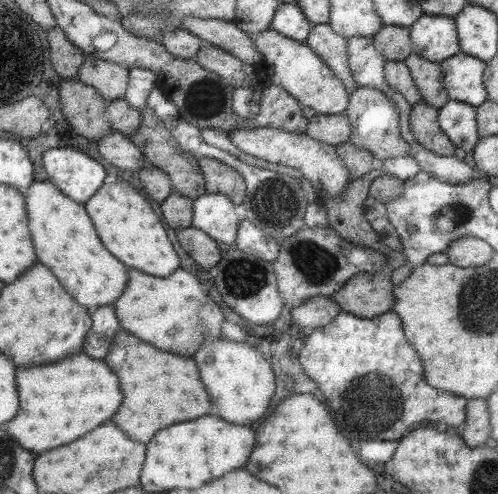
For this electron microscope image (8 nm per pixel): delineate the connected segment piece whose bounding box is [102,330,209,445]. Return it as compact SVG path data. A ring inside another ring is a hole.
M122 330L113 338L113 352L109 352L102 360L111 370L115 370L123 400L111 420L129 438L133 438L134 442L146 445L153 434L161 430L161 426L171 426L173 422L209 414L209 398L191 358L179 358L167 352L159 352L157 348Z

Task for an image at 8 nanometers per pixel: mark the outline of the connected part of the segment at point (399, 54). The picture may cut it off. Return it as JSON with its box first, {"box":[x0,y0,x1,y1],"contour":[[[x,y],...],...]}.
{"box":[372,25,412,61],"contour":[[[383,25],[372,39],[387,61],[403,61],[412,54],[408,27]]]}

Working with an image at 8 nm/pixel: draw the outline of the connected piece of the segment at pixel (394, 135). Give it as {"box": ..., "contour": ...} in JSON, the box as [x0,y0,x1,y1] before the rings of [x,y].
{"box":[344,87,409,160],"contour":[[[358,87],[357,90],[354,90],[348,96],[348,103],[344,113],[349,125],[351,125],[348,142],[369,151],[377,160],[409,155],[409,144],[401,138],[401,132],[397,124],[399,109],[377,88]]]}

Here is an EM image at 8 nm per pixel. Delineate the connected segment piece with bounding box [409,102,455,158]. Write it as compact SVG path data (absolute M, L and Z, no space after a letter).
M420 102L411 107L409 128L413 138L433 154L453 157L454 144L443 134L438 125L438 109Z

